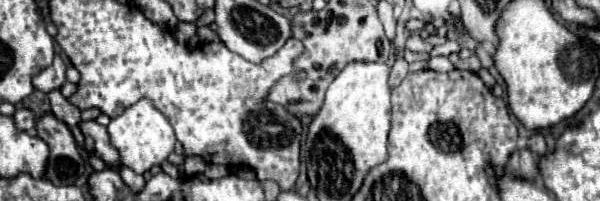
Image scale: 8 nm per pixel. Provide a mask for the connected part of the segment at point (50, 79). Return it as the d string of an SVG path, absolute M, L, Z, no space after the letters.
M56 56L54 64L46 70L42 70L38 76L34 76L34 88L42 90L44 94L52 92L52 90L60 90L66 84L66 62Z

